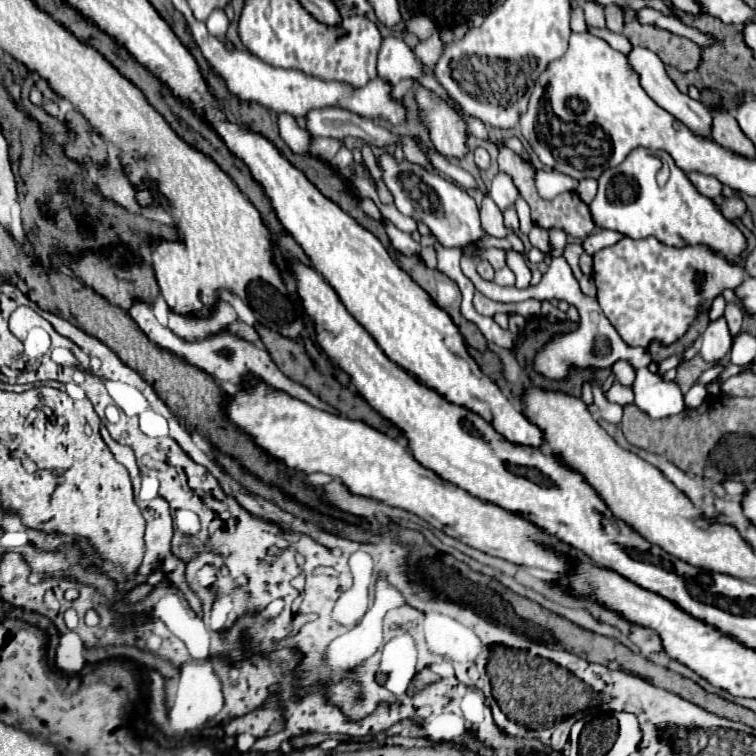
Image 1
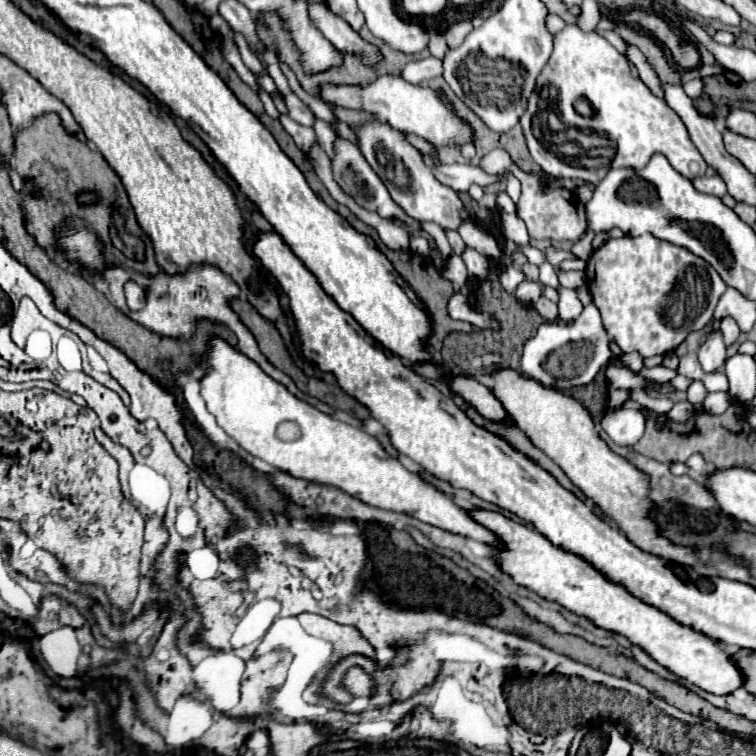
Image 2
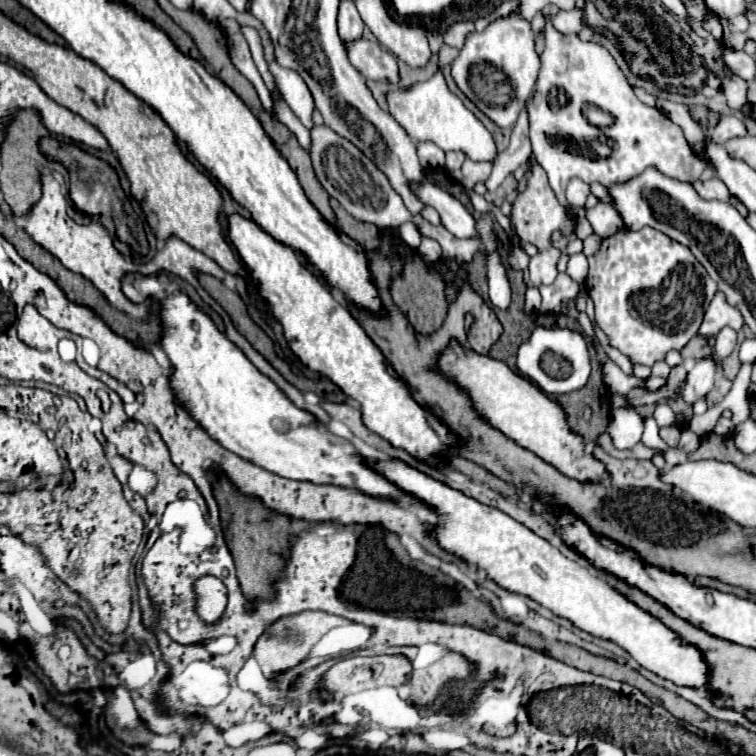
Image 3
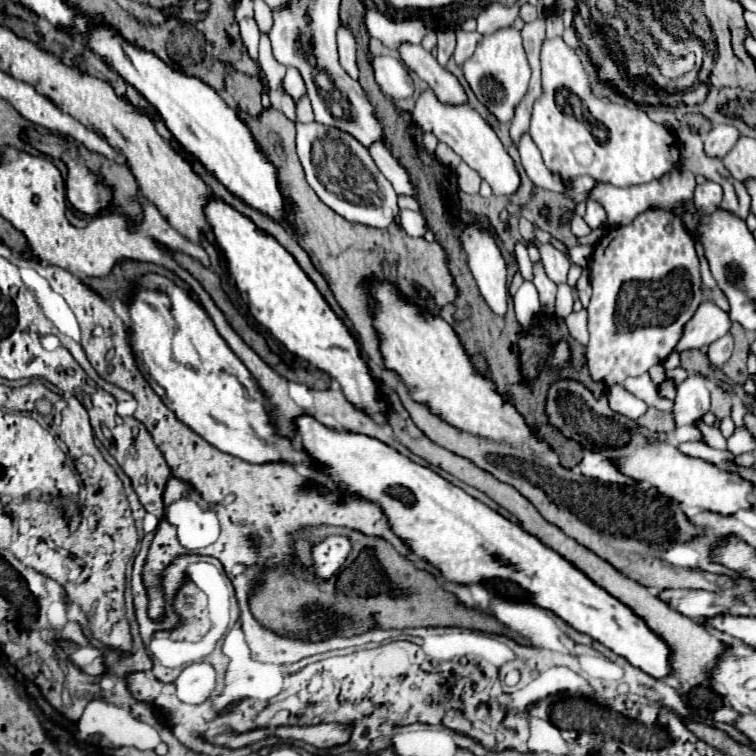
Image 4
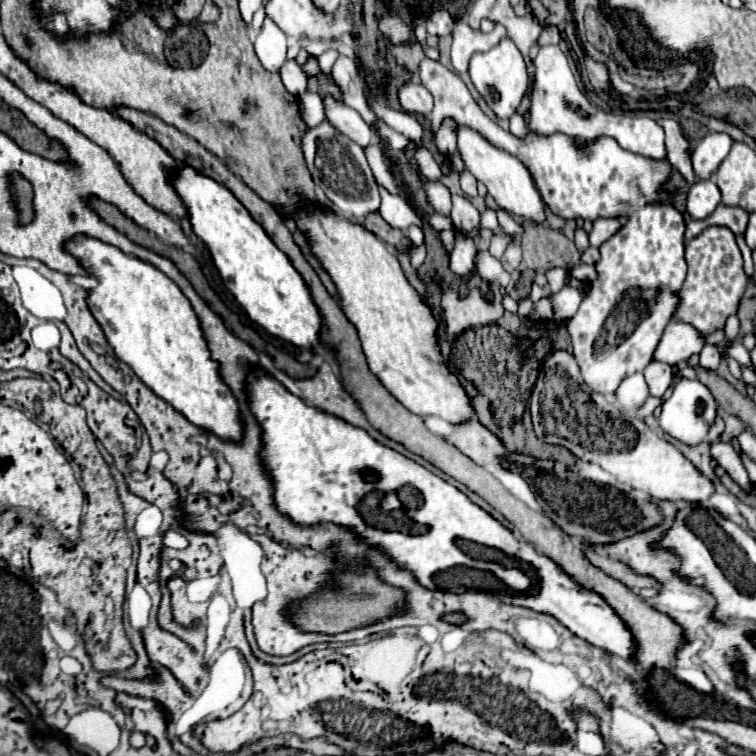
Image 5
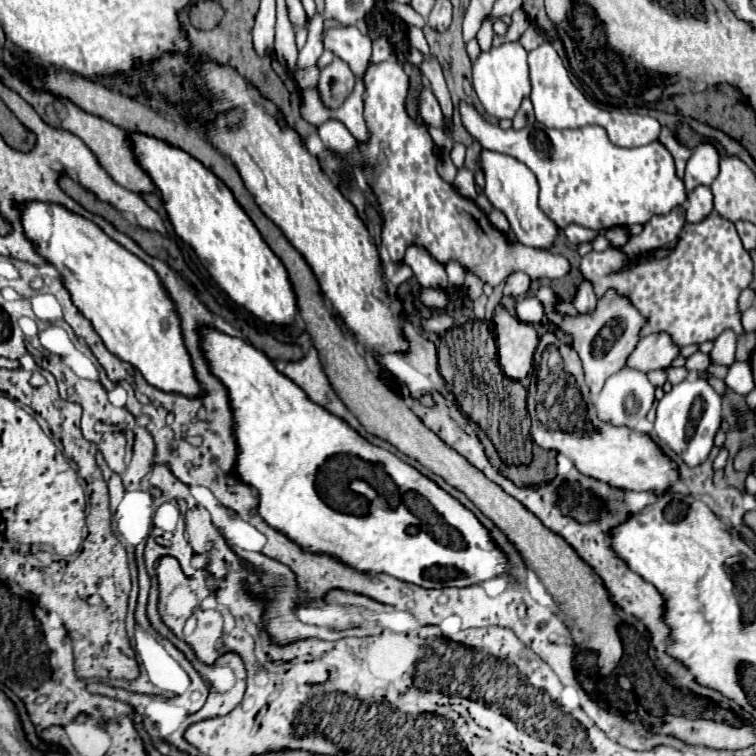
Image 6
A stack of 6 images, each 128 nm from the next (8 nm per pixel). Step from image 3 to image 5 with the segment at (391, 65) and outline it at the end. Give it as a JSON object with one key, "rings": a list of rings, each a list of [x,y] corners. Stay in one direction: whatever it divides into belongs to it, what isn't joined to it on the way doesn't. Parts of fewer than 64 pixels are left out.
{"rings":[[[414,82],[404,84],[398,92],[398,98],[402,108],[410,114],[428,116],[432,112],[432,94],[422,84],[414,84]]]}

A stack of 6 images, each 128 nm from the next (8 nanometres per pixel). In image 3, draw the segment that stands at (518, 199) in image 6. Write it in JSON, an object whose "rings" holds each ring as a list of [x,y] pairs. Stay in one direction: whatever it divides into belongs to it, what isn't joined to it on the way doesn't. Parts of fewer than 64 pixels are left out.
{"rings":[[[444,76],[430,78],[426,82],[414,84],[410,90],[398,90],[388,94],[390,114],[396,118],[396,122],[408,132],[408,136],[414,142],[430,140],[442,150],[460,150],[466,154],[466,158],[474,162],[494,162],[496,160],[496,144],[492,140],[492,134],[486,130],[486,126],[462,104],[462,100],[452,94],[446,86]]]}

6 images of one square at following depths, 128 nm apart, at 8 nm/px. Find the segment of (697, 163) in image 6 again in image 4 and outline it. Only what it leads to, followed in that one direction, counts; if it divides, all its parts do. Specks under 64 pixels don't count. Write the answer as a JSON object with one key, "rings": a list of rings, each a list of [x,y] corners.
{"rings":[[[718,124],[714,126],[706,138],[704,138],[704,152],[710,158],[724,158],[736,144],[738,140],[738,130],[732,128],[730,124]]]}

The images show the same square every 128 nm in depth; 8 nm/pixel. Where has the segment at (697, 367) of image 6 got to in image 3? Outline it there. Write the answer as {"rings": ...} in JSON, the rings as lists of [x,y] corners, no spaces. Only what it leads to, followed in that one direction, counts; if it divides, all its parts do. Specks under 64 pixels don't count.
{"rings":[[[722,328],[716,336],[716,344],[714,350],[718,354],[718,358],[726,358],[732,354],[732,350],[736,348],[736,332],[732,328]]]}

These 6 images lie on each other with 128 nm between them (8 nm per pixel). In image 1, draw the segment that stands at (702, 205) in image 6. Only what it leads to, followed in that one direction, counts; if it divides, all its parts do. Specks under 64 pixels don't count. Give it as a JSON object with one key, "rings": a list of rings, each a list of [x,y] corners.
{"rings":[[[690,172],[688,178],[696,186],[696,190],[700,194],[708,196],[708,198],[716,198],[722,192],[722,182],[716,180],[714,176],[704,176],[704,174],[698,174],[698,172]]]}

